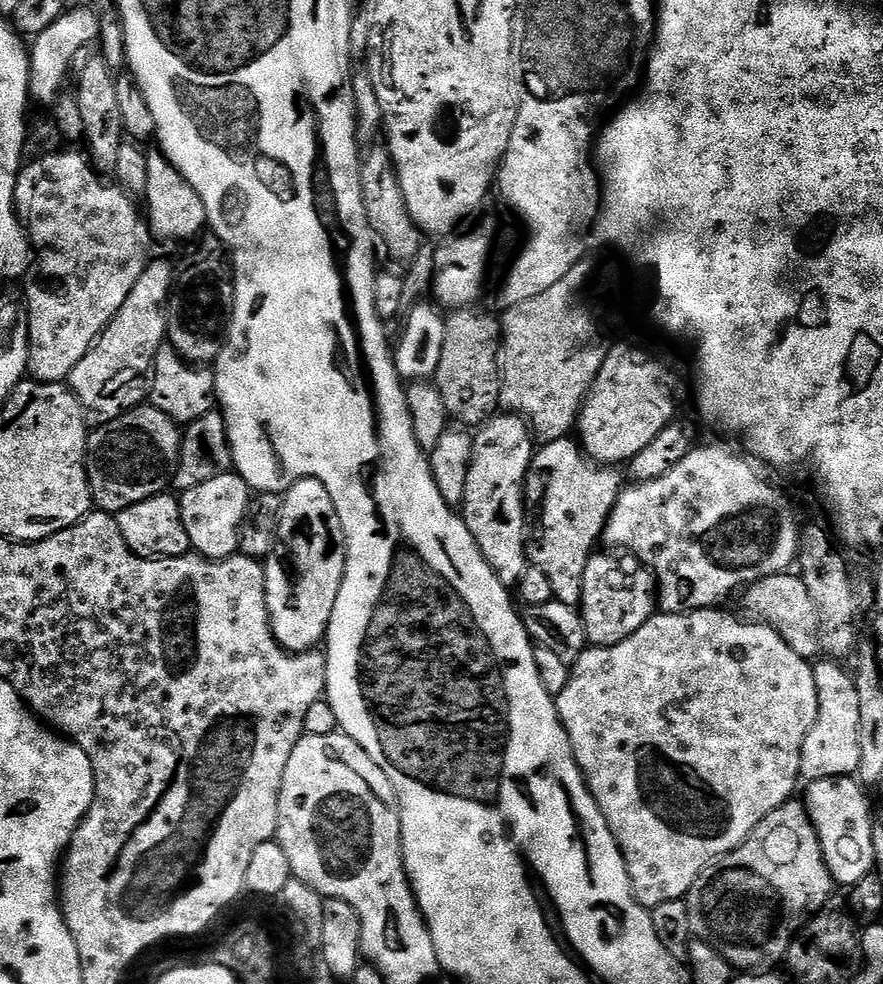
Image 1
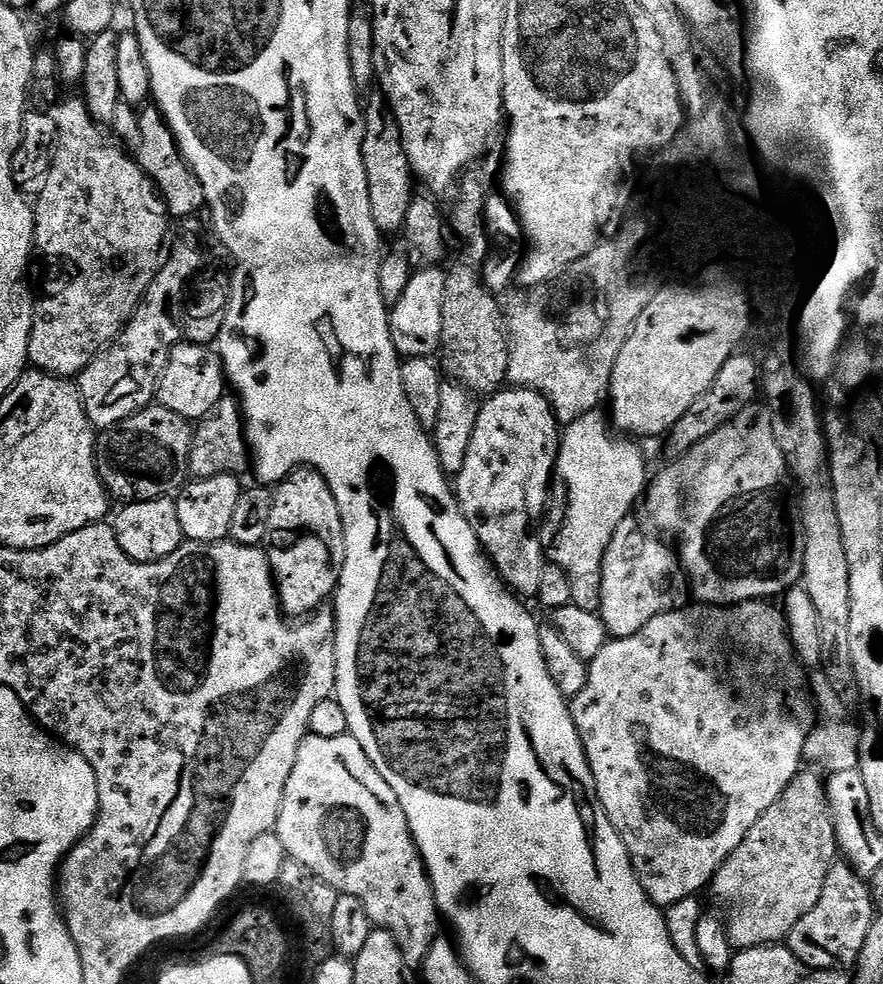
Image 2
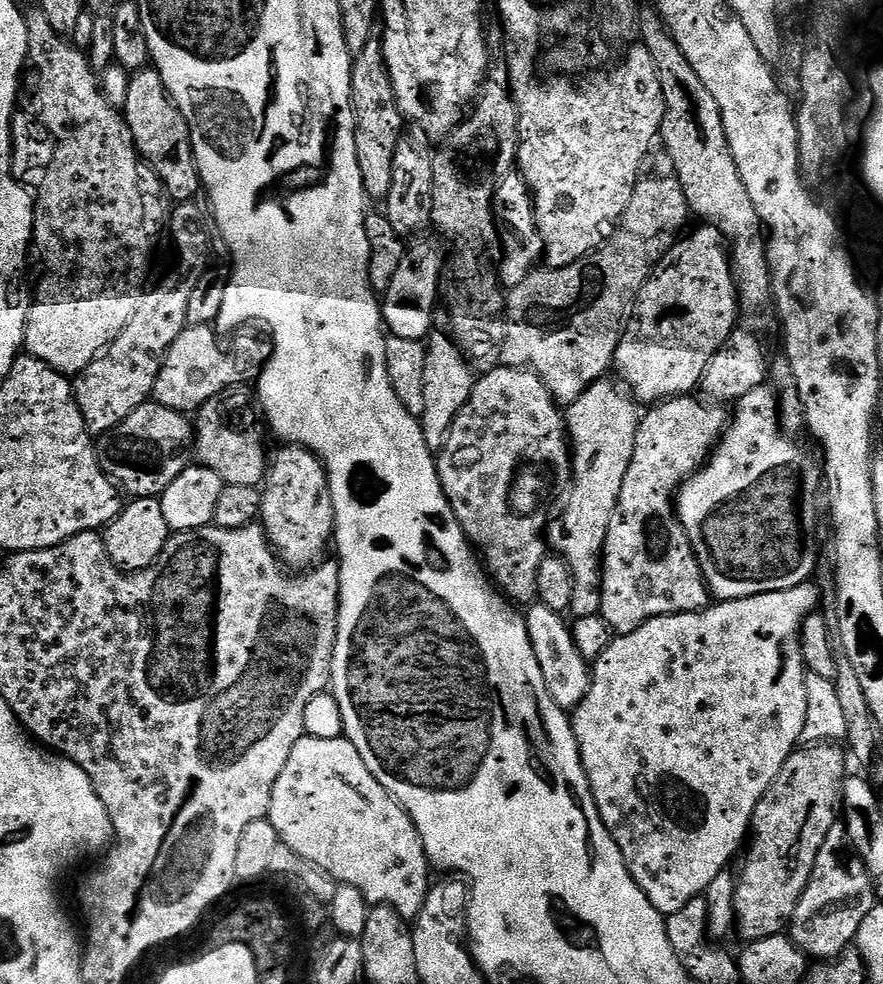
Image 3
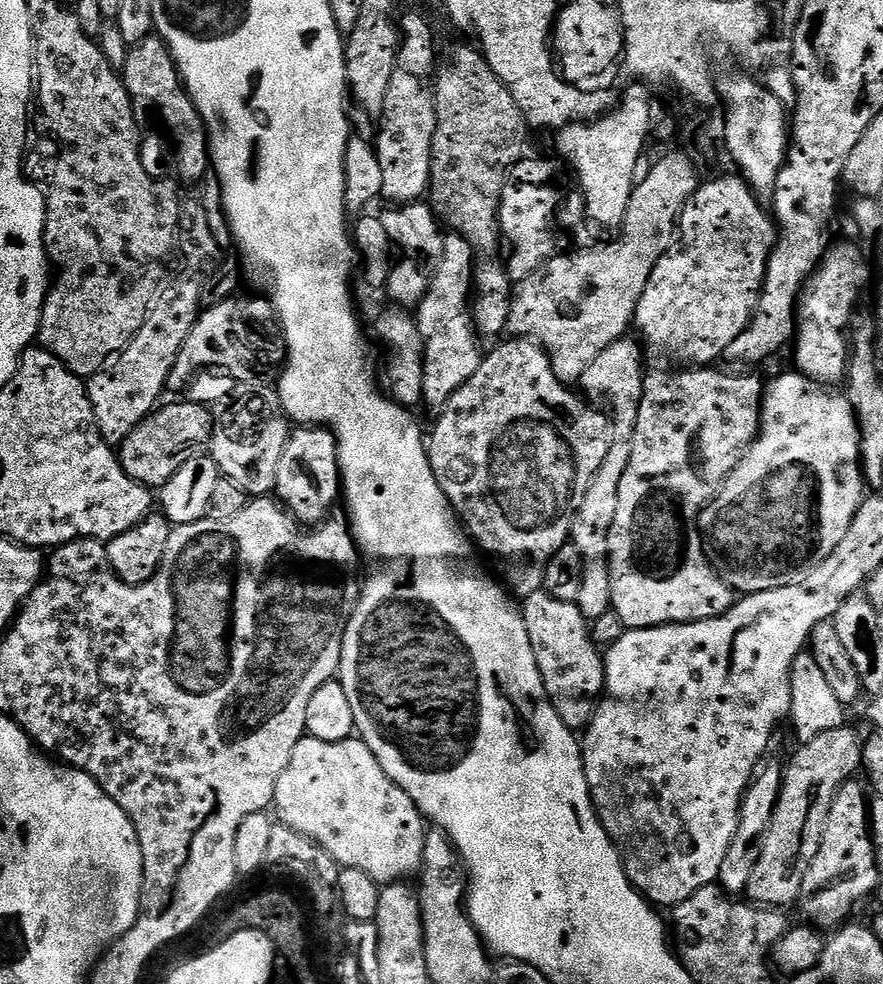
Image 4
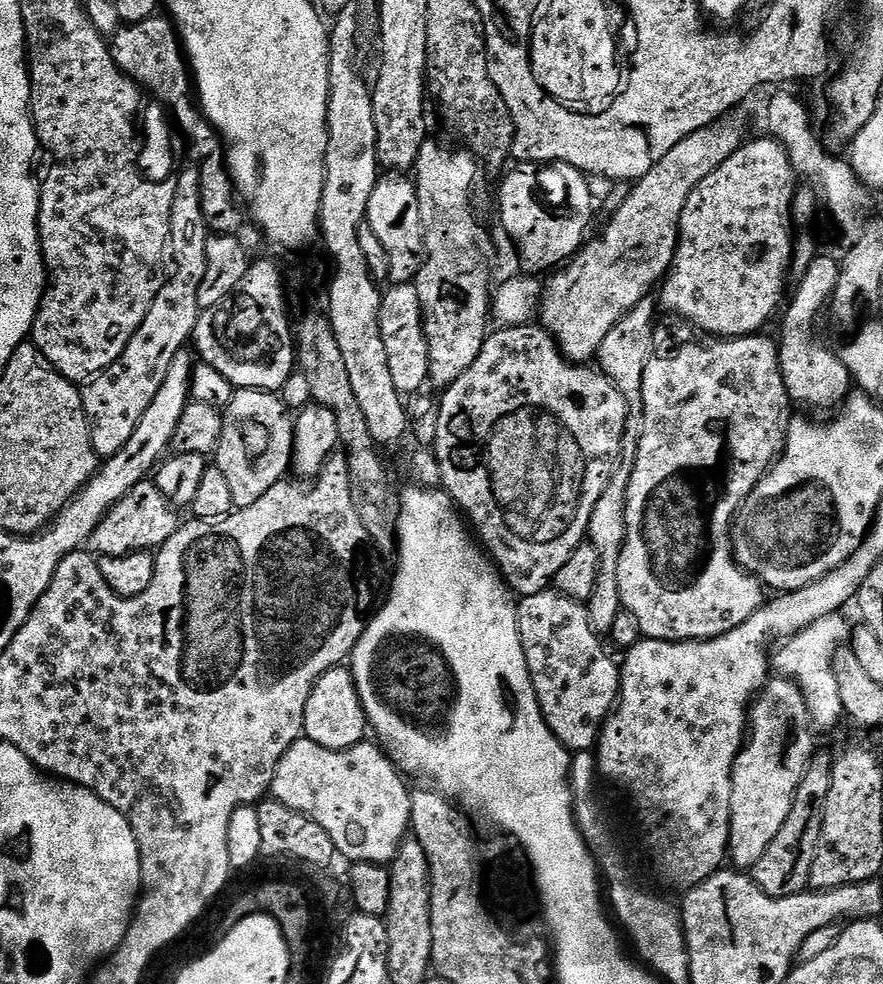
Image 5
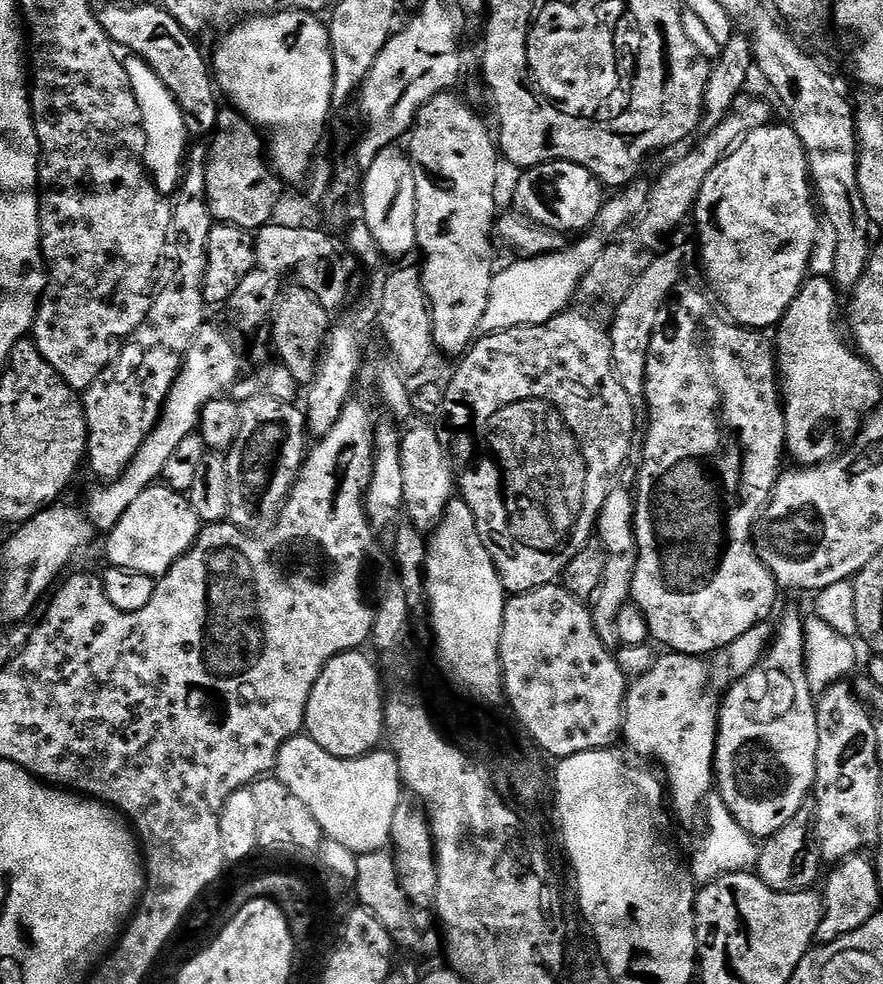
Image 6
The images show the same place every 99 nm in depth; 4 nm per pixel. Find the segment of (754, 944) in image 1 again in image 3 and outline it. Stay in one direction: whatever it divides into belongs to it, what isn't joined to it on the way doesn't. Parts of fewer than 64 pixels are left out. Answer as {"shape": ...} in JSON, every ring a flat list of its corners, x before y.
{"shape":[[836,742,809,743,807,746,797,747,790,754,786,766,780,771,770,790,766,790,766,794,758,802,750,829,752,849,744,860,744,870,739,871,734,898,736,928,745,936,745,941,779,936,791,925,794,910,812,877,818,850,822,850,822,842,826,842,830,826,838,823,846,779,844,756,846,757,845,749]]}

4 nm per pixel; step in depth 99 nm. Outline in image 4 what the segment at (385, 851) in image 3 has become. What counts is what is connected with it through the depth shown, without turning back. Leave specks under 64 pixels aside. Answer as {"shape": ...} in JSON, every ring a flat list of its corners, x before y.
{"shape":[[305,735,278,778,275,808,279,823,325,848,337,864,370,874,381,886,407,881,421,871,426,821,359,738,322,742]]}

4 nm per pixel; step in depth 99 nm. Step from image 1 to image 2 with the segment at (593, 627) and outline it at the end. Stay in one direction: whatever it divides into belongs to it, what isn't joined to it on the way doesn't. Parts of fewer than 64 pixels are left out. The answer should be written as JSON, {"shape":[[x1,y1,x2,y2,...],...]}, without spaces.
{"shape":[[625,518,614,530,600,570,598,615,609,637,618,640,638,634,650,618,673,611,676,600,677,553,671,552,659,535,643,532,639,522,632,519]]}

